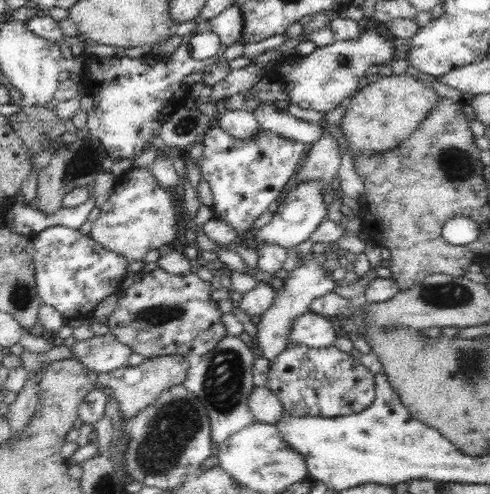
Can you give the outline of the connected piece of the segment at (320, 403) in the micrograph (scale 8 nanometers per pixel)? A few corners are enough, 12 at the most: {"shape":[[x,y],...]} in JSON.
{"shape":[[288,343],[266,387],[291,415],[341,416],[376,399],[337,347]]}

